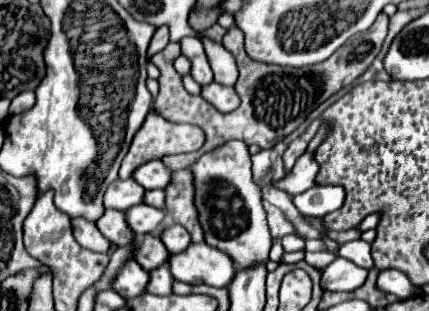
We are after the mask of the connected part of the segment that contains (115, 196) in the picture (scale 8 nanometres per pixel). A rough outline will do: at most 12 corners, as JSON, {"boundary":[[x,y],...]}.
{"boundary":[[134,179],[114,181],[106,195],[108,209],[126,211],[144,203],[146,189]]}

